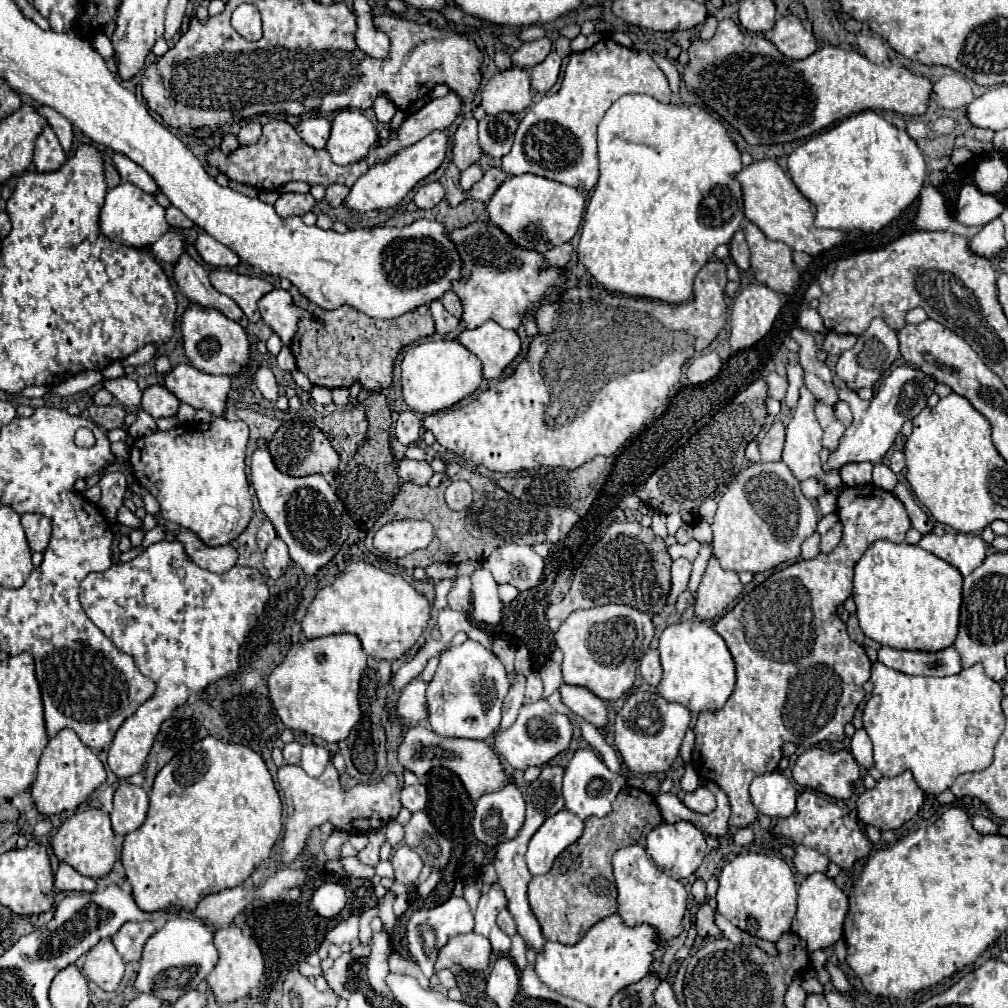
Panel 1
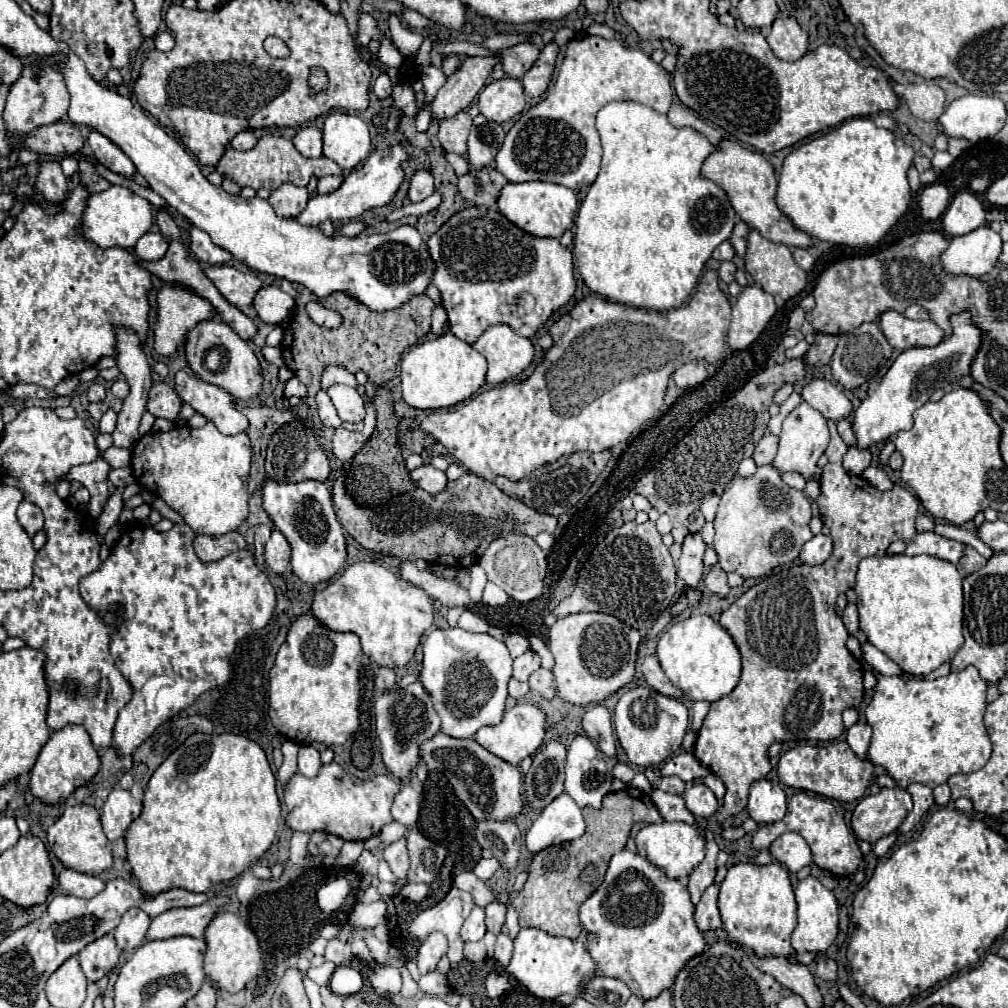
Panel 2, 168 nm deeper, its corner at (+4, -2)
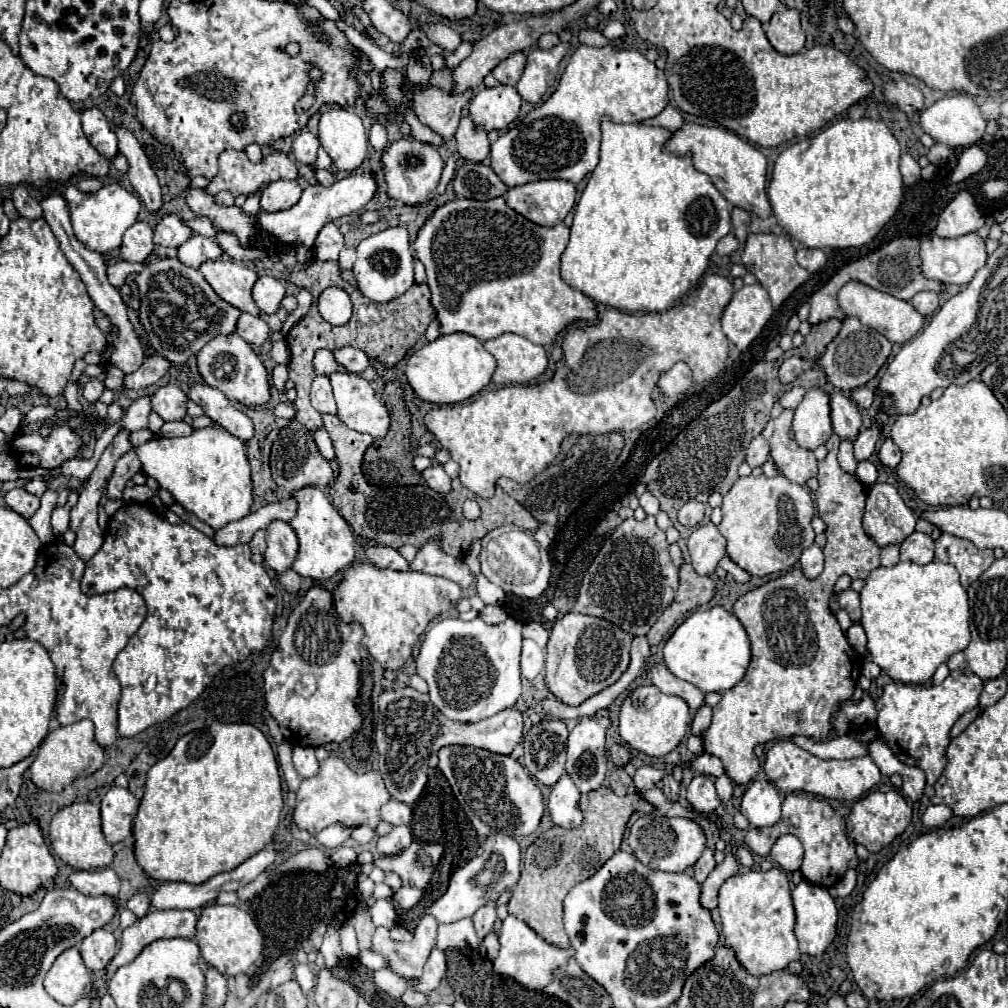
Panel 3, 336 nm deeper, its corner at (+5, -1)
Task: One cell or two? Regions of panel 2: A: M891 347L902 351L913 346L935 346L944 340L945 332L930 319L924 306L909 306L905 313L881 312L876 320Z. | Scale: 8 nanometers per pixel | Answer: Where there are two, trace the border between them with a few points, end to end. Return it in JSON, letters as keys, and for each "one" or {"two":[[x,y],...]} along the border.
{"A":{"two":[[903,314],[912,319],[929,319]]}}

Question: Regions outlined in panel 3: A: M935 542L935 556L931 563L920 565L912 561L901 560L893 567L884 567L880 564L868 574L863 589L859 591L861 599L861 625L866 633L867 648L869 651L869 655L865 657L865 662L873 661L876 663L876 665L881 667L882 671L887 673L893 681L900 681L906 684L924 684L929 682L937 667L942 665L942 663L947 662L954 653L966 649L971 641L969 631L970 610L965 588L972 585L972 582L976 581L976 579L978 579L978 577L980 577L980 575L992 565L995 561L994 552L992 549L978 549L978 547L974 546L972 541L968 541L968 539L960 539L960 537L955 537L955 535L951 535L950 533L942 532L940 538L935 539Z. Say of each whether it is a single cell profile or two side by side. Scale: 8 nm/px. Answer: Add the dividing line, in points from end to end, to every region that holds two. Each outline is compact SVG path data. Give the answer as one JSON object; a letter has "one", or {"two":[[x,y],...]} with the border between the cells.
{"A":{"two":[[934,560],[951,564],[956,569],[959,582],[964,588]]}}

